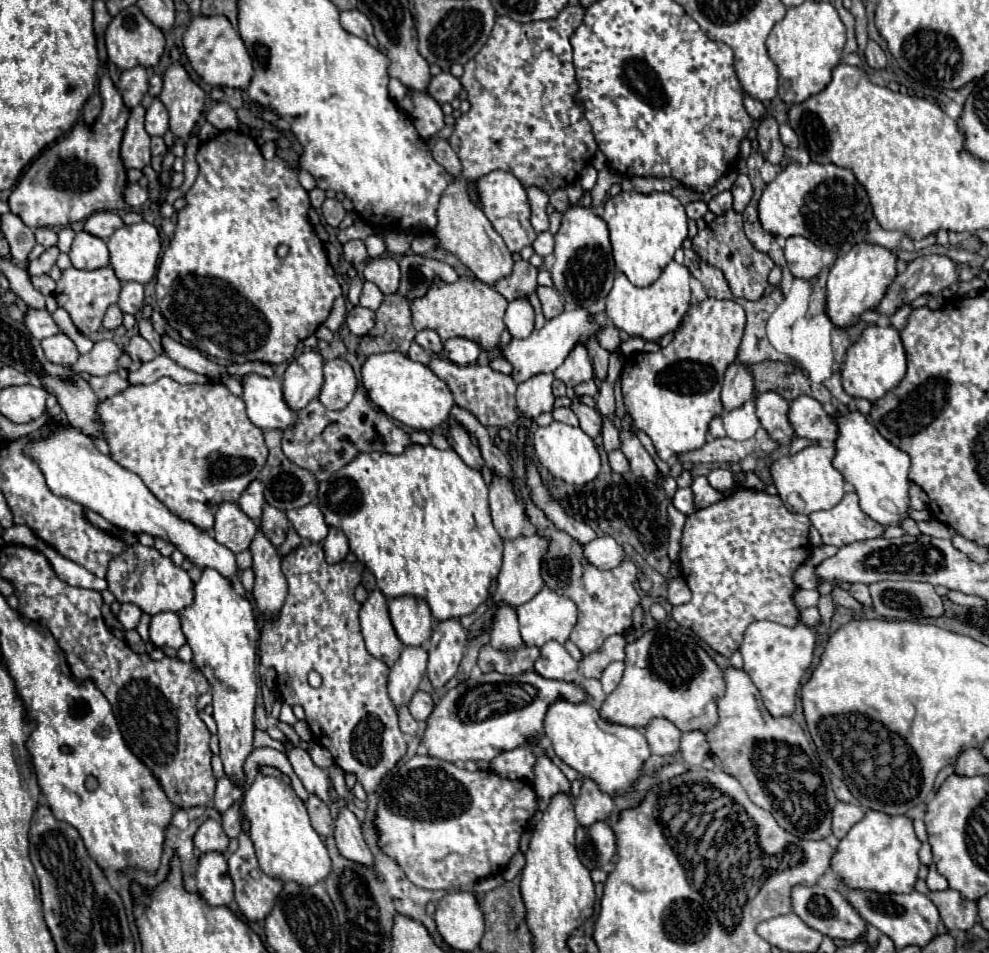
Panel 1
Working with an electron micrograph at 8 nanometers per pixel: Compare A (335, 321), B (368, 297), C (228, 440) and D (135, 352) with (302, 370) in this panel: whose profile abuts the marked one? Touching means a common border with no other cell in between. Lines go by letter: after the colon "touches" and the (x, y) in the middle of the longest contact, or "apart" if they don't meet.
A: apart
B: apart
C: apart
D: apart

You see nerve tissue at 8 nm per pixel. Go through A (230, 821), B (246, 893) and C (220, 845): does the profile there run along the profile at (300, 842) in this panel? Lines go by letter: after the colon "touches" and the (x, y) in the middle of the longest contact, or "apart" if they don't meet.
A: touches (240, 812)
B: touches (258, 862)
C: apart

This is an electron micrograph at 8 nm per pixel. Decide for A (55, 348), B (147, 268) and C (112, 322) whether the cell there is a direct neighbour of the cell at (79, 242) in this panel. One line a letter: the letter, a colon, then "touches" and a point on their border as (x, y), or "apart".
A: apart
B: touches (108, 252)
C: apart

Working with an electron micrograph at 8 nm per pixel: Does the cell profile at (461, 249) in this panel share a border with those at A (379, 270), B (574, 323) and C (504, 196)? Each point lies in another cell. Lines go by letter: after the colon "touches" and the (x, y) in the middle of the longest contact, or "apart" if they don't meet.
A: apart
B: apart
C: touches (494, 229)

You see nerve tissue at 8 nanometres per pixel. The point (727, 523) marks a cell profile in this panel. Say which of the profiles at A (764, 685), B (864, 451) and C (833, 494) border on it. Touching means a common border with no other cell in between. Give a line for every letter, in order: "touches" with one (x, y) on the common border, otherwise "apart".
A: touches (767, 620)
B: apart
C: touches (790, 510)

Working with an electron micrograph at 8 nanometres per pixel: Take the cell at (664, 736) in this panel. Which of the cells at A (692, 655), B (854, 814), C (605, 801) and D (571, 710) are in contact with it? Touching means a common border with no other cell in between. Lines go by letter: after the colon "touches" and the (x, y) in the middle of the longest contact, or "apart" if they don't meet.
A: touches (665, 718)
B: apart
C: apart
D: touches (646, 740)

